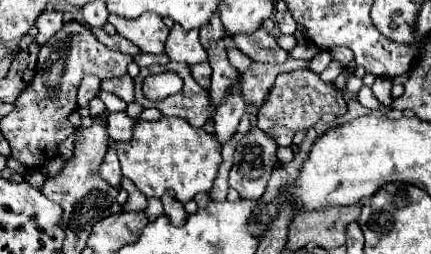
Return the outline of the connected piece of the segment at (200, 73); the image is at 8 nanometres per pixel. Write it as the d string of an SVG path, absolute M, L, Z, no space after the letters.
M207 62L191 66L191 74L193 74L193 78L195 78L195 82L197 82L199 86L203 86L203 88L207 88L207 86L209 86L209 78L211 78L211 66L209 66Z

